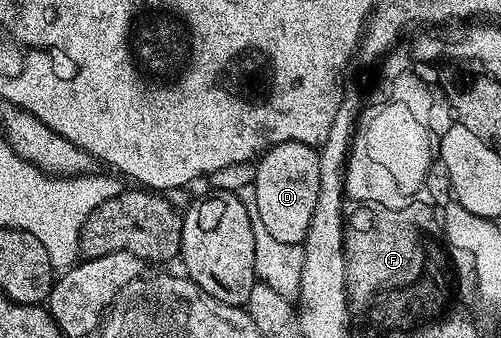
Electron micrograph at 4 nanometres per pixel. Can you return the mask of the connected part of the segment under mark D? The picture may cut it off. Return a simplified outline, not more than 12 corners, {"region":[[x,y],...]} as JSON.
{"region":[[276,143],[256,160],[255,218],[304,244],[321,192],[318,148]]}

